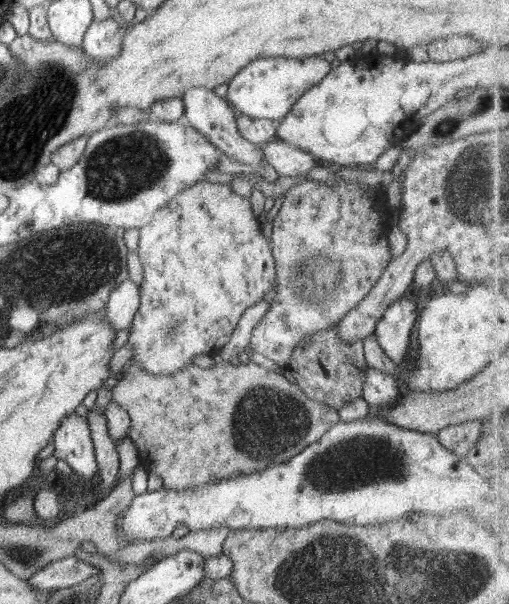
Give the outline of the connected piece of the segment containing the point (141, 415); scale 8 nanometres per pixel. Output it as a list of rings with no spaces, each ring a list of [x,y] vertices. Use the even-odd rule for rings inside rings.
[[[136,362],[127,364],[122,373],[113,380],[111,383],[112,400],[113,402],[122,406],[130,416],[130,429],[128,432],[128,438],[130,438],[138,448],[139,462],[144,466],[148,472],[154,471],[158,476],[163,478],[163,484],[165,489],[173,489],[173,491],[181,492],[183,489],[192,489],[193,487],[199,487],[207,483],[214,483],[221,479],[229,477],[235,477],[242,474],[251,474],[265,470],[267,467],[272,467],[274,464],[288,461],[292,456],[299,454],[305,447],[317,442],[321,436],[325,434],[334,424],[340,421],[338,412],[333,407],[327,406],[319,401],[315,401],[309,398],[295,383],[290,383],[288,379],[283,378],[283,375],[273,371],[267,371],[267,369],[260,365],[253,363],[240,363],[237,366],[232,363],[222,362],[221,364],[215,364],[214,367],[205,369],[198,367],[197,365],[189,364],[184,366],[181,370],[174,372],[174,374],[151,374],[141,368]],[[249,386],[255,388],[255,386],[273,386],[273,388],[257,388],[253,390],[249,396],[245,396],[249,392]],[[233,414],[239,414],[239,440],[233,440]]]

